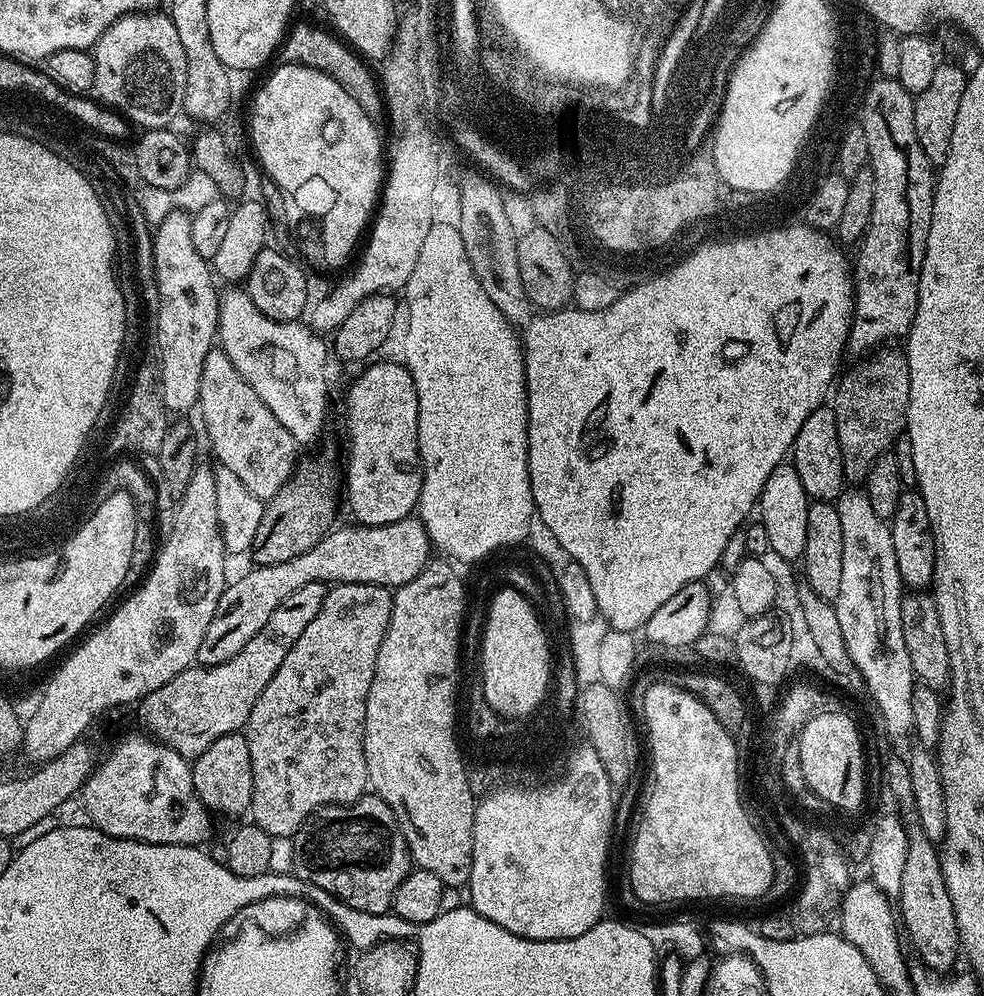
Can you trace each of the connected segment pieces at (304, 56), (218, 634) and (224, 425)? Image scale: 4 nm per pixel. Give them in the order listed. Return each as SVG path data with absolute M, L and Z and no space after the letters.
M293 23L279 49L279 59L290 64L301 64L307 68L325 72L354 97L358 106L362 106L362 110L373 122L379 121L379 116L385 115L386 107L381 85L378 83L373 69L339 35L333 34L327 27L325 28L315 28L312 24Z
M418 518L399 520L393 524L378 526L377 528L351 527L337 527L327 536L323 536L313 548L295 556L290 562L262 564L253 567L253 572L238 577L232 585L229 583L225 587L224 593L217 599L216 613L214 618L210 618L210 622L206 626L202 646L196 651L196 660L201 665L211 666L234 658L234 654L238 654L238 650L242 650L242 646L246 646L246 642L250 642L250 638L254 638L254 634L258 634L258 630L262 630L262 626L266 626L266 622L270 622L270 614L274 614L274 610L278 610L278 606L282 606L282 602L286 598L290 598L290 594L294 594L294 590L298 590L303 584L315 584L317 582L325 586L335 586L339 583L377 584L383 588L395 590L401 588L406 582L418 578L420 571L428 567L430 563L428 555L434 552L434 545L428 538L424 524Z
M210 349L203 360L197 405L217 463L230 470L233 479L252 495L263 502L271 499L295 472L298 445L254 388L234 370L223 349Z

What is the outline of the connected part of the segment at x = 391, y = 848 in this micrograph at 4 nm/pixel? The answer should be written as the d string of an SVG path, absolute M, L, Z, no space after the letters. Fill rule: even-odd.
M365 794L352 804L326 804L317 812L311 812L302 826L291 837L293 842L293 868L295 873L300 864L308 864L320 880L320 888L325 888L332 896L362 910L366 914L385 914L393 907L395 892L400 883L412 872L412 853L408 851L408 836L402 831L398 817L392 807L375 794Z

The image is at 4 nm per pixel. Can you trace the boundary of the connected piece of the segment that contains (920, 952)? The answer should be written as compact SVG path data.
M912 822L907 825L908 853L906 864L902 870L901 890L898 895L898 916L902 921L902 930L906 940L912 943L921 962L925 964L927 971L932 974L948 974L953 971L956 959L961 959L962 949L960 946L960 935L956 930L956 919L952 910L950 896L946 890L944 875L940 870L940 856L934 842L923 832L920 823Z

